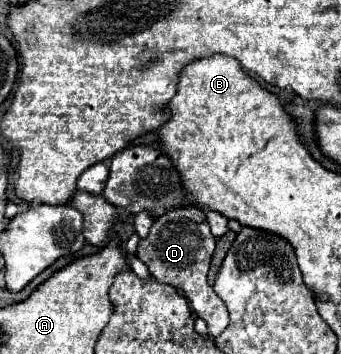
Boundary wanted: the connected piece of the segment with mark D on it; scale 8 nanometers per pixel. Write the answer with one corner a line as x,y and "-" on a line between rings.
180,207
160,215
154,221
148,237
140,239
136,257
146,263
156,281
176,287
190,301
190,307
196,311
196,315
206,321
208,333
218,337
228,327
228,309
206,281
214,247
216,237
210,233
204,211
198,207

